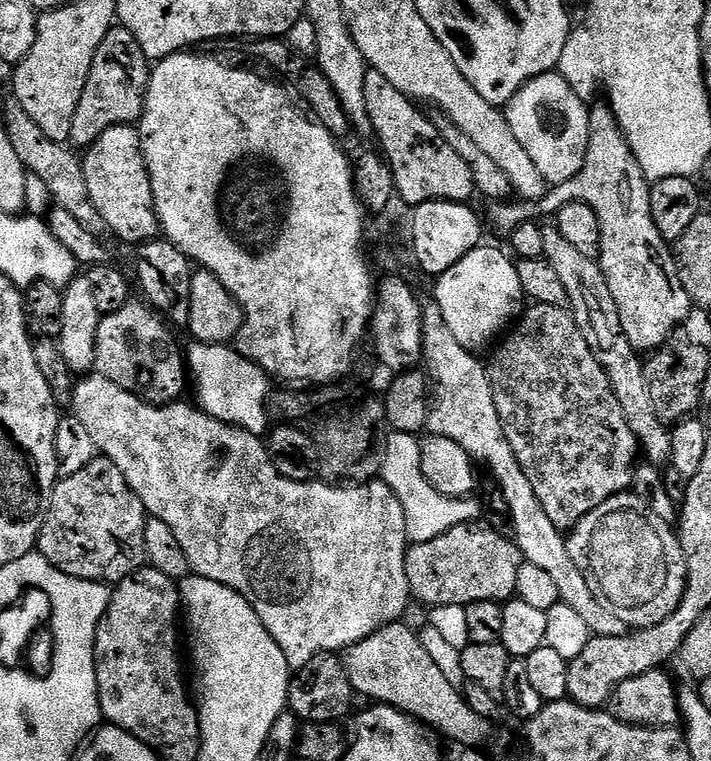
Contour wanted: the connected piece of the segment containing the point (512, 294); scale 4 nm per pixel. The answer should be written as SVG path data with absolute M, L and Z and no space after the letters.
M479 246L466 253L456 265L450 266L435 281L434 303L442 310L446 326L450 326L454 338L458 338L462 346L481 350L492 339L495 341L517 319L521 311L520 300L525 299L522 282L518 282L518 270L513 257L505 252Z

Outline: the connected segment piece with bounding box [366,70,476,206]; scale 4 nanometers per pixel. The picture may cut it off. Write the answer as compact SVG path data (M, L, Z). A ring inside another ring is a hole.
M368 71L366 74L366 114L372 123L374 136L380 139L379 151L392 168L396 183L396 196L404 199L408 206L431 200L468 202L476 187L470 174L470 166L454 154L454 150L438 134L435 123L419 112L417 105L408 97L394 90L382 74Z

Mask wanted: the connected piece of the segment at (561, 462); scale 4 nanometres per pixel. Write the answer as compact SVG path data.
M538 303L531 307L499 341L500 349L493 354L492 364L490 360L487 365L488 377L502 430L510 442L510 450L514 450L514 458L518 458L518 466L522 466L522 474L530 478L530 486L534 486L546 518L556 528L571 530L590 510L633 487L638 445L626 414L622 414L622 406L618 406L618 398L614 398L610 378L606 378L606 370L602 370L598 358L586 346L571 311Z

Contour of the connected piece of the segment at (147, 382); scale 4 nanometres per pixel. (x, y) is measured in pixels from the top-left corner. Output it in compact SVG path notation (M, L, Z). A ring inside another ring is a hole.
M130 302L122 306L114 314L103 317L98 326L98 342L96 343L95 371L101 376L110 378L122 390L133 392L150 404L170 404L181 399L184 392L184 376L186 380L186 356L176 345L174 337L168 333L169 325L147 303Z

